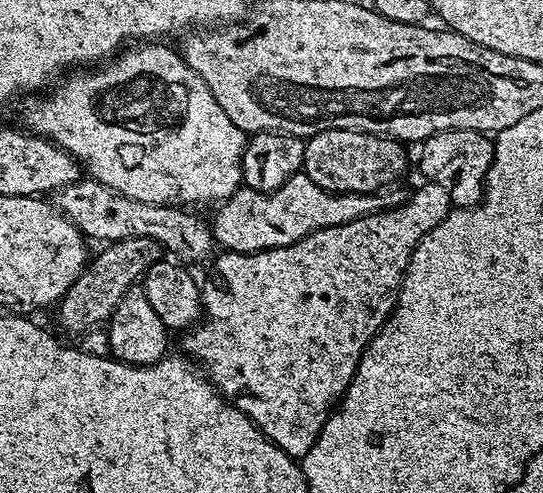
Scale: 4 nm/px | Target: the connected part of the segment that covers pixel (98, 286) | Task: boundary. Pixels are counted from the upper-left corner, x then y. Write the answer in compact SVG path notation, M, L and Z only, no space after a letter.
M124 238L107 243L103 248L106 249L87 263L80 278L76 278L74 285L56 305L58 324L66 332L85 334L105 325L116 310L116 302L120 302L127 290L141 281L152 265L164 258L162 244L152 238Z

